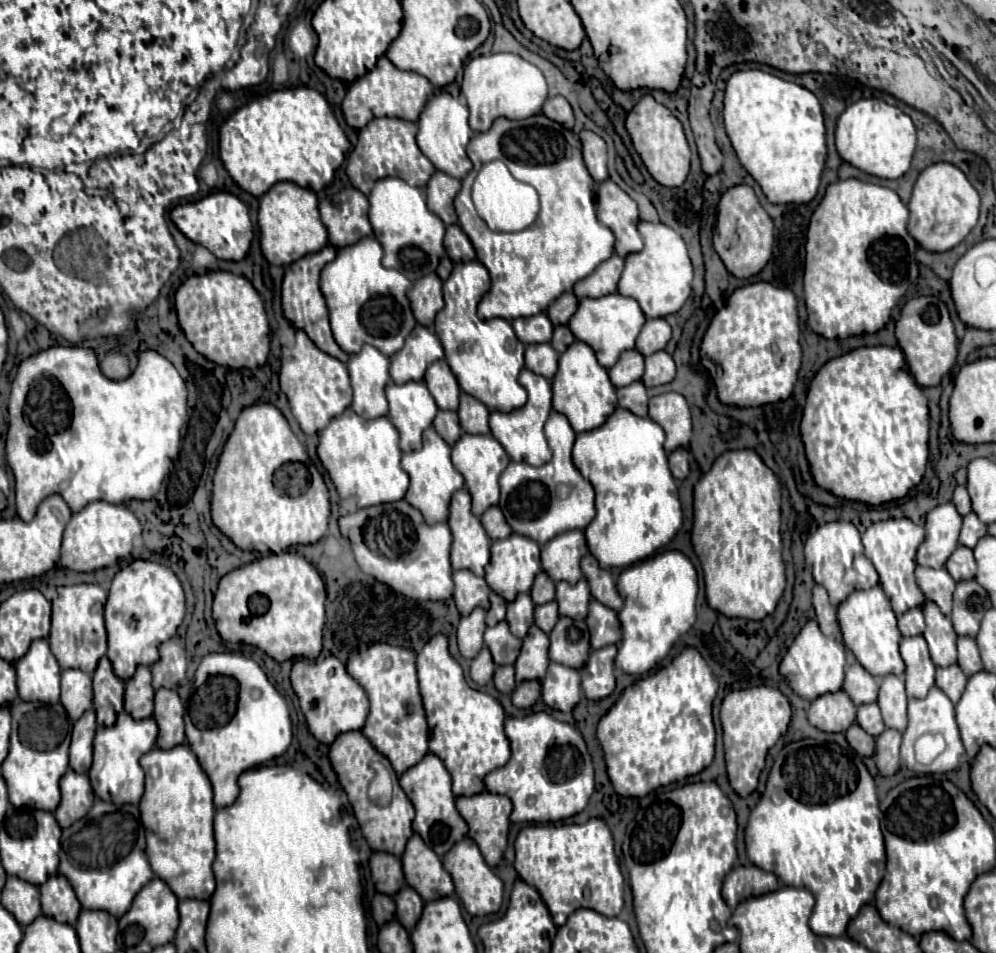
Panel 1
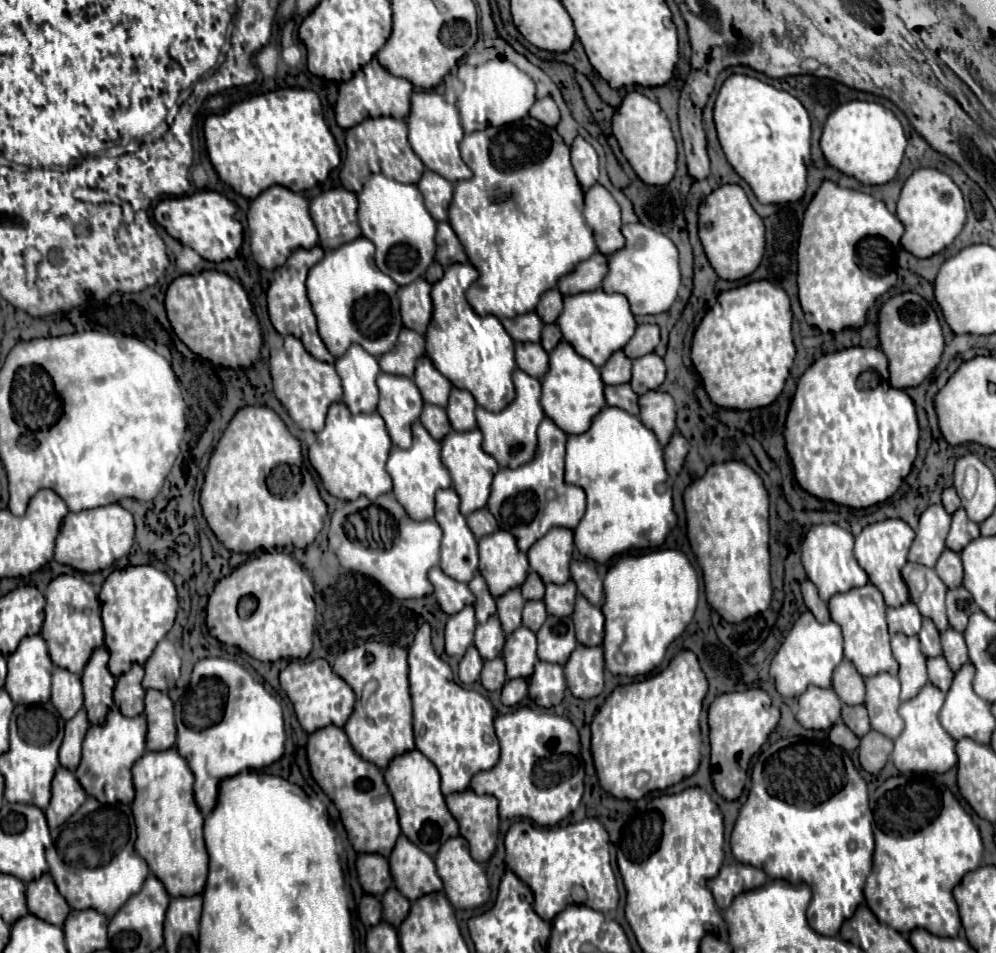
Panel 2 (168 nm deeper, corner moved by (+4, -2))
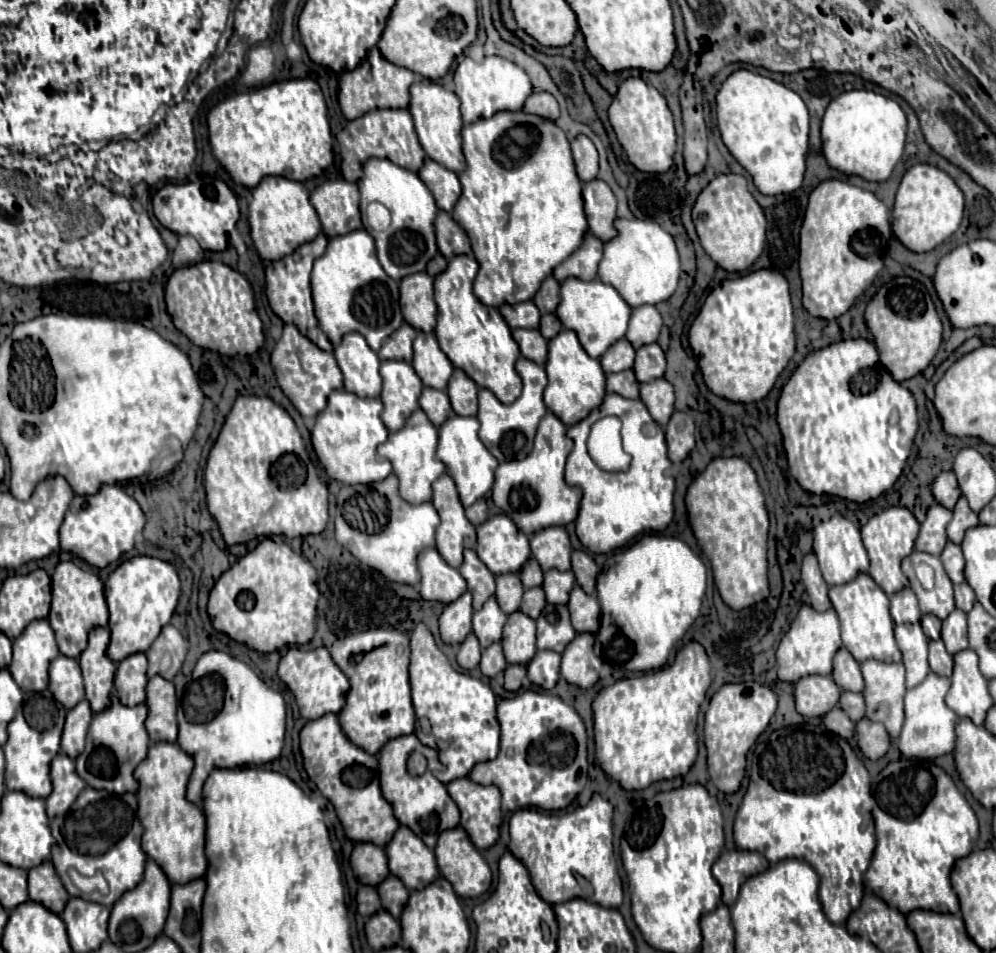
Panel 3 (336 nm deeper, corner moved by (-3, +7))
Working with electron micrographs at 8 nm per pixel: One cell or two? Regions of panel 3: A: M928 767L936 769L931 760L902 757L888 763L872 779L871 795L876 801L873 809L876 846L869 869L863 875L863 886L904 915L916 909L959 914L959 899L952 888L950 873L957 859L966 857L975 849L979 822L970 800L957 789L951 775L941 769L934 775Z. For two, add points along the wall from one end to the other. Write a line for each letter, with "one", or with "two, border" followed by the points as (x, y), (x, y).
A: one

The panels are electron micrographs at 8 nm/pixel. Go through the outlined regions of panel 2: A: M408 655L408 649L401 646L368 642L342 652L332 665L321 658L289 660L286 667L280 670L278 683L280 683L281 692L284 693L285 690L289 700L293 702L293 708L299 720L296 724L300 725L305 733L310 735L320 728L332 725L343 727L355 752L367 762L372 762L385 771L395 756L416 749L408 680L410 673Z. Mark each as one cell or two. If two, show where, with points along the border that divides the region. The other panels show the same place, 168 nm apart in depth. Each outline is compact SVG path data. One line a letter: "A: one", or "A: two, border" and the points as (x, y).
A: two, border (332, 665), (332, 669), (352, 689), (355, 697), (352, 712), (348, 720), (341, 726)

